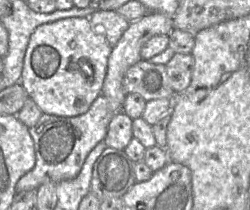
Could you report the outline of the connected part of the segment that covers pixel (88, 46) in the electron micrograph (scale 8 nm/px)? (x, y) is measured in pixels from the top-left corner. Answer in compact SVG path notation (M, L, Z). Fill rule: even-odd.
M87 17L42 24L30 37L20 84L42 113L60 117L82 115L102 94L112 48L105 35Z

